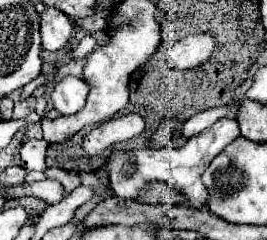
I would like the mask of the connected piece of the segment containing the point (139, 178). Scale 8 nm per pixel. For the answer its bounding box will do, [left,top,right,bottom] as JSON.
[108,118,240,208]

